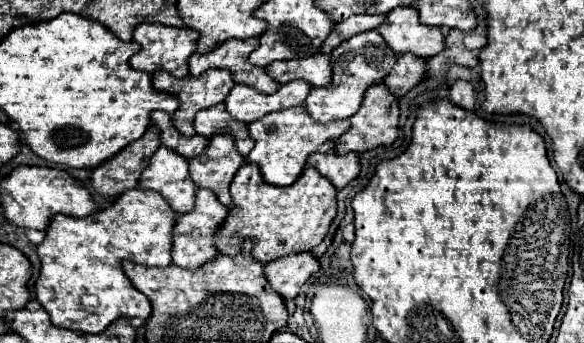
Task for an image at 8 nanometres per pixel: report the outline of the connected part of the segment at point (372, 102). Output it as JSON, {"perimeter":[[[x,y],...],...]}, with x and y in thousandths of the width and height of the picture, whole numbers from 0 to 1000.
{"perimeter":[[[654,242],[637,248],[627,259],[613,329],[599,341],[599,376],[589,388],[586,405],[575,411],[572,440],[575,446],[596,446],[596,440],[623,446],[647,423],[671,423],[678,405],[678,364],[682,364],[682,294],[664,271],[664,259]]]}

